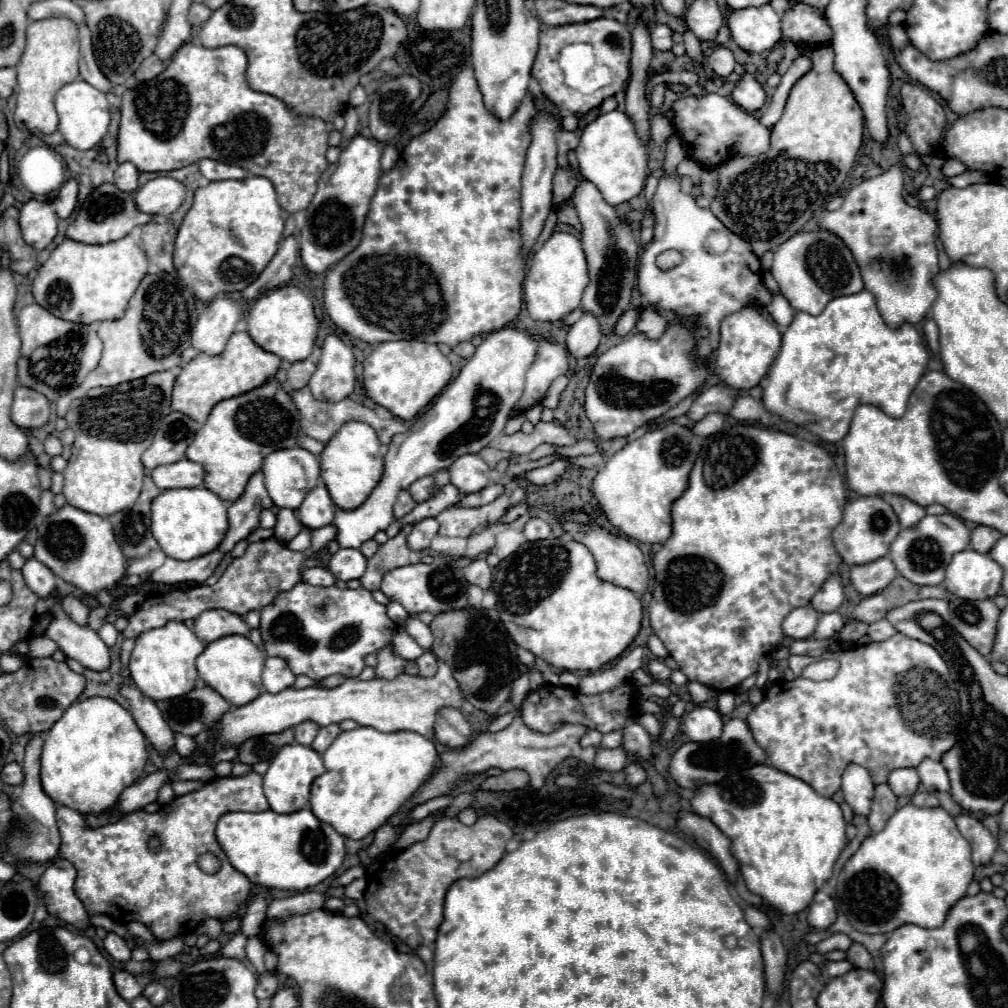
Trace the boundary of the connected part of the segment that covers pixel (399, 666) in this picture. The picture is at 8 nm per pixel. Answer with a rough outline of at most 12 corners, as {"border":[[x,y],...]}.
{"border":[[392,645],[376,653],[376,677],[394,679],[408,663]]}

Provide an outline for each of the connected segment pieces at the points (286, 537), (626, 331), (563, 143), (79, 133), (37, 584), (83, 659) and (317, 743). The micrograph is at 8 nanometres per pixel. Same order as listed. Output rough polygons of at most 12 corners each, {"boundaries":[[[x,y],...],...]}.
{"boundaries":[[[292,509],[278,511],[274,537],[280,543],[292,541],[304,525]],[[636,307],[620,317],[616,335],[630,335],[634,331],[640,311]],[[558,131],[558,167],[568,169],[568,151],[578,147],[578,137]],[[82,79],[58,91],[64,141],[92,149],[108,133],[108,99]],[[32,557],[24,581],[42,599],[52,597],[56,575]],[[50,623],[46,635],[86,669],[106,671],[110,649],[90,627]],[[340,725],[320,727],[312,749],[324,753],[340,735]]]}

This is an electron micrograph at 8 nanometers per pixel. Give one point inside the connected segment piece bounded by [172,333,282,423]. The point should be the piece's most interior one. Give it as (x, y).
(242, 366)

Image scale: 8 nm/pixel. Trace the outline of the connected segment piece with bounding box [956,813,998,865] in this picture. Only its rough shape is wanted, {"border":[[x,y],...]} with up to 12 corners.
{"border":[[974,815],[956,817],[974,865],[988,865],[998,843]]}

